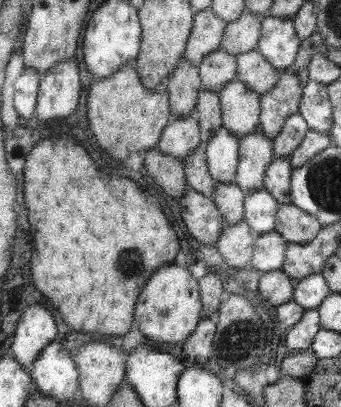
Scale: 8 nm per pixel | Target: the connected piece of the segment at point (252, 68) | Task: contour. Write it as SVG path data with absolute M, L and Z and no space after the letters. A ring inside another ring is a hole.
M256 49L236 56L235 79L249 89L263 94L270 91L279 80L279 72Z

